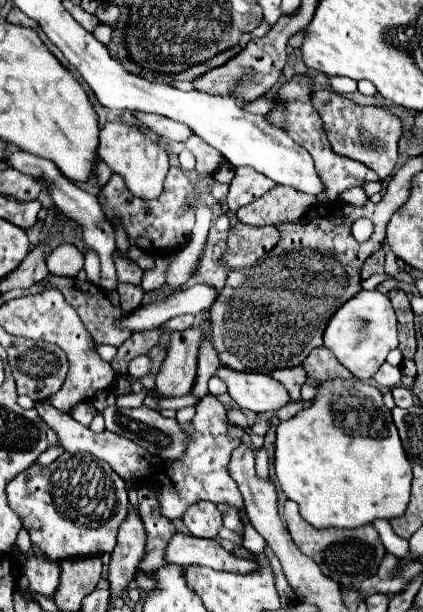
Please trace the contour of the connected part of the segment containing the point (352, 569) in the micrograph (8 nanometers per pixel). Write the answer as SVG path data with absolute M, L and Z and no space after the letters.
M291 500L285 502L283 516L285 516L285 522L287 522L287 530L289 530L291 538L293 538L293 542L297 544L297 548L305 556L313 558L327 578L333 578L339 584L341 582L343 584L357 584L367 576L375 576L383 556L387 554L381 540L379 540L377 530L371 524L361 526L361 528L353 528L353 530L343 530L343 528L341 530L339 528L317 530L299 516L297 504L291 502Z

